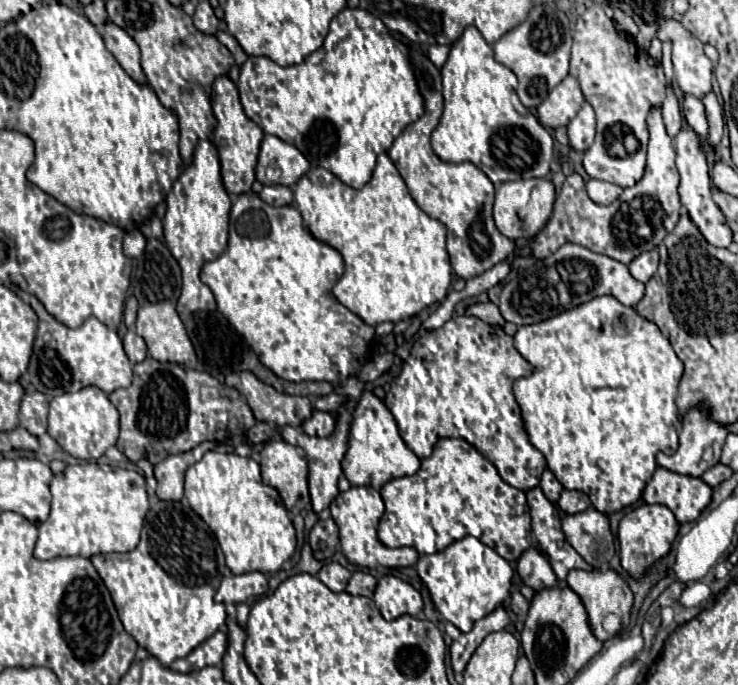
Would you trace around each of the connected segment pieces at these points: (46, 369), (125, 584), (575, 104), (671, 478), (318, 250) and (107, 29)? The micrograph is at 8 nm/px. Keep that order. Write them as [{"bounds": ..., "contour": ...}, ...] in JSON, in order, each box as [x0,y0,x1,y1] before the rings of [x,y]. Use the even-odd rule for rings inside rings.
[{"bounds":[12,287,132,397],"contour":[[[12,287],[38,315],[38,331],[34,341],[34,351],[28,365],[30,383],[36,391],[44,393],[46,397],[56,397],[66,391],[78,391],[86,385],[94,385],[104,393],[112,393],[120,387],[130,387],[132,381],[132,365],[122,349],[122,341],[114,329],[102,325],[96,317],[88,317],[80,327],[70,329],[56,321],[44,305],[30,293]]]},{"bounds":[90,501,226,665],"contour":[[[154,501],[150,505],[142,539],[134,551],[94,555],[90,561],[108,587],[124,629],[136,639],[138,645],[142,645],[150,655],[158,657],[164,665],[172,665],[172,661],[186,657],[226,621],[224,603],[214,603],[214,595],[226,573],[224,553],[202,517],[182,501]]]},{"bounds":[538,75,584,129],"contour":[[[568,75],[560,85],[556,85],[548,93],[542,105],[538,105],[538,121],[550,129],[568,125],[570,119],[574,119],[580,111],[582,103],[584,95],[580,91],[580,85],[572,75]]]},{"bounds":[642,467,712,523],"contour":[[[658,467],[648,481],[642,499],[646,503],[666,505],[680,523],[696,521],[700,513],[710,505],[712,487],[700,477],[680,475]]]},{"bounds":[200,191,374,387],"contour":[[[250,191],[232,203],[228,247],[216,261],[202,267],[200,279],[212,289],[220,313],[276,377],[294,383],[328,381],[338,387],[364,367],[368,345],[374,339],[374,327],[366,325],[332,295],[332,285],[342,273],[342,255],[304,231],[302,215],[294,207],[272,207]]]},{"bounds":[104,21,146,85],"contour":[[[108,21],[104,25],[104,43],[110,49],[110,53],[118,59],[122,69],[136,83],[144,85],[146,83],[146,75],[144,75],[142,65],[140,65],[140,49],[138,49],[136,41],[124,29],[118,29],[114,23]]]}]

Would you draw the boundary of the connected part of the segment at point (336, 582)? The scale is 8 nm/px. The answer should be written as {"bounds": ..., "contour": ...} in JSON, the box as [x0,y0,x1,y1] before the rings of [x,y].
{"bounds":[318,561,352,591],"contour":[[[330,561],[330,563],[324,563],[324,565],[322,565],[322,569],[320,569],[320,573],[318,573],[318,579],[320,579],[326,587],[330,587],[332,591],[344,591],[350,575],[352,575],[352,573],[350,573],[346,567],[342,567],[340,563]]]}

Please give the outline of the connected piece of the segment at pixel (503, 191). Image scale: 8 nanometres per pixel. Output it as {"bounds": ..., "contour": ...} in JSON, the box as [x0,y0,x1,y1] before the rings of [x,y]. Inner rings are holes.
{"bounds":[494,177,556,239],"contour":[[[546,177],[542,179],[520,179],[520,181],[506,181],[496,189],[496,201],[494,201],[494,221],[502,235],[508,239],[530,239],[534,237],[548,221],[546,215],[552,215],[556,201],[554,183]],[[530,215],[530,223],[526,217]]]}

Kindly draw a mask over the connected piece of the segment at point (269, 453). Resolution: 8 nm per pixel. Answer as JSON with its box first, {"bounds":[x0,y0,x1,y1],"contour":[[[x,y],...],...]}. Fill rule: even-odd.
{"bounds":[260,441,308,513],"contour":[[[268,441],[260,451],[262,481],[278,489],[286,509],[300,513],[308,503],[308,461],[300,447],[286,441]]]}

